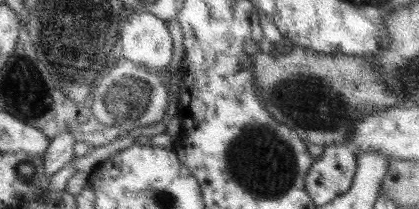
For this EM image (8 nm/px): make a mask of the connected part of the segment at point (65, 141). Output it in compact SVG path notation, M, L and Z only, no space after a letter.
M68 132L56 134L54 138L50 139L50 146L48 146L48 151L43 159L45 182L48 182L51 176L54 176L56 172L75 158L73 154L74 143L76 143L74 136Z

